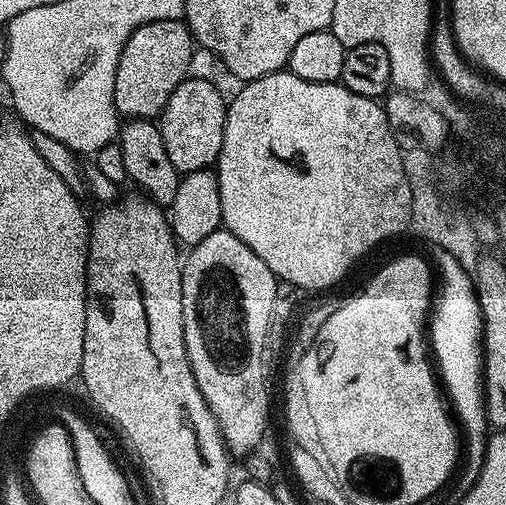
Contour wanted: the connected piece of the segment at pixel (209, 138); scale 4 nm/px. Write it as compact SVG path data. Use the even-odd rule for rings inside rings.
M185 78L178 90L170 94L170 102L166 102L158 123L162 142L166 142L166 154L170 154L170 162L174 162L182 174L215 165L222 150L225 111L226 96L202 78Z

